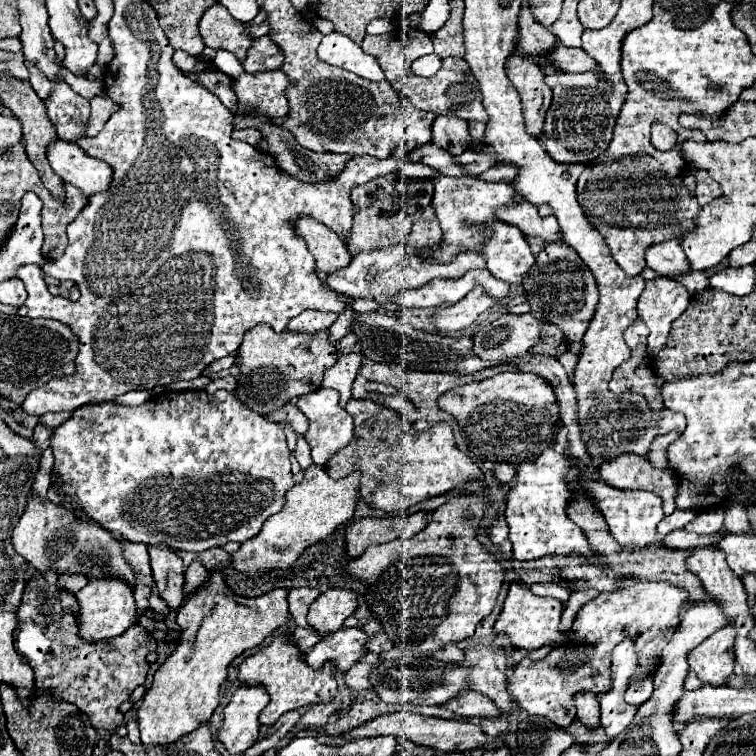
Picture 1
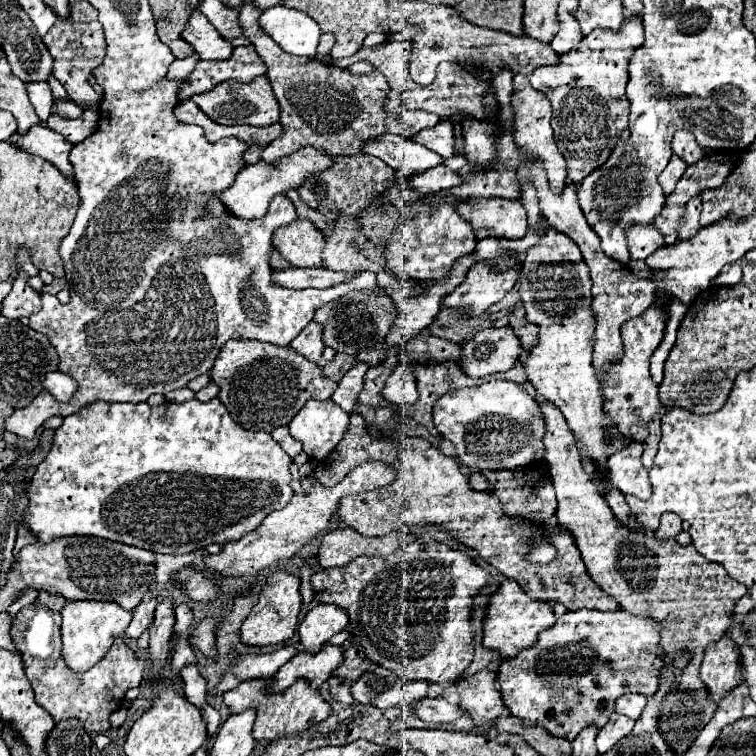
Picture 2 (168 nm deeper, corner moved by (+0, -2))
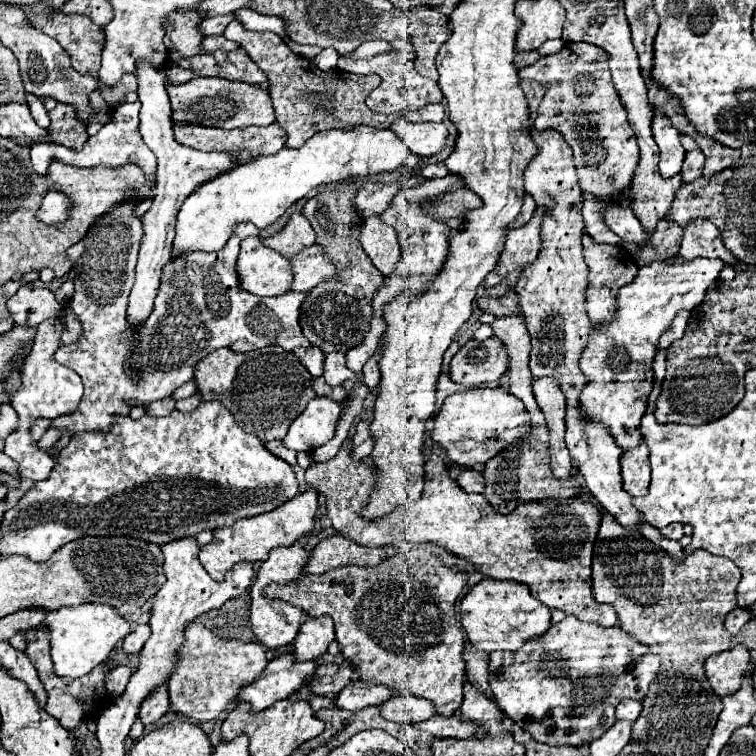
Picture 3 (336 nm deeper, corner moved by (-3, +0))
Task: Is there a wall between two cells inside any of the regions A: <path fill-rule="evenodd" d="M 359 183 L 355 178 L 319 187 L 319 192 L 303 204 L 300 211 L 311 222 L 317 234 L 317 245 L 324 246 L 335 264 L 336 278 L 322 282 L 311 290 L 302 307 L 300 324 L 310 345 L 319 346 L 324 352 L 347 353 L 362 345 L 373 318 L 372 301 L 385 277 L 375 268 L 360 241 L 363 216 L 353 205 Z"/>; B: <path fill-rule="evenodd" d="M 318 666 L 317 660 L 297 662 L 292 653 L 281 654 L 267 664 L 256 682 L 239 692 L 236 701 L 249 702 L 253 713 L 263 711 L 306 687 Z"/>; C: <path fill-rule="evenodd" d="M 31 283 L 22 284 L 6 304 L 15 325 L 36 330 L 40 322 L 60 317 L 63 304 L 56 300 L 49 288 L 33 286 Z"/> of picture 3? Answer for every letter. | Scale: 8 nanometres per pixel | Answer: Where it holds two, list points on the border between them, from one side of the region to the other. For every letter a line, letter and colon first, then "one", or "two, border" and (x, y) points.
A: one
B: one
C: one

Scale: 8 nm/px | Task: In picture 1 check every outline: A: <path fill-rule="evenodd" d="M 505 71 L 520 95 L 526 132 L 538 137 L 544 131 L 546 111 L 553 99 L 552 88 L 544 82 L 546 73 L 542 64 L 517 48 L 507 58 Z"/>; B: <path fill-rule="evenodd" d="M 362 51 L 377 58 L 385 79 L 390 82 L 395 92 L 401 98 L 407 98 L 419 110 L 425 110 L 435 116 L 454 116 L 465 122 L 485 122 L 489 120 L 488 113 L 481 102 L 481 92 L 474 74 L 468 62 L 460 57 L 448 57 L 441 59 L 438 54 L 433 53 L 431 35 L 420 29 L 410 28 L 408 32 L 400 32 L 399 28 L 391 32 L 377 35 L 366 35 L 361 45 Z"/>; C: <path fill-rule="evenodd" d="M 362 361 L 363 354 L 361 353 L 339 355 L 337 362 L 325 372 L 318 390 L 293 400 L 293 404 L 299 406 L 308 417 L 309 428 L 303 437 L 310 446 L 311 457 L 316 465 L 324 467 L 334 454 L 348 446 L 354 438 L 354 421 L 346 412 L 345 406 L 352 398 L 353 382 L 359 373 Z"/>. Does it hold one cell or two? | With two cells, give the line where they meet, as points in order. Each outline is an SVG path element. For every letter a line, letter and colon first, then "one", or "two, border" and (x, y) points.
A: one
B: two, border (431, 52), (420, 55), (411, 64), (414, 73), (433, 75), (440, 67), (442, 59)
C: two, border (320, 387), (333, 388), (339, 395), (338, 402), (344, 408)

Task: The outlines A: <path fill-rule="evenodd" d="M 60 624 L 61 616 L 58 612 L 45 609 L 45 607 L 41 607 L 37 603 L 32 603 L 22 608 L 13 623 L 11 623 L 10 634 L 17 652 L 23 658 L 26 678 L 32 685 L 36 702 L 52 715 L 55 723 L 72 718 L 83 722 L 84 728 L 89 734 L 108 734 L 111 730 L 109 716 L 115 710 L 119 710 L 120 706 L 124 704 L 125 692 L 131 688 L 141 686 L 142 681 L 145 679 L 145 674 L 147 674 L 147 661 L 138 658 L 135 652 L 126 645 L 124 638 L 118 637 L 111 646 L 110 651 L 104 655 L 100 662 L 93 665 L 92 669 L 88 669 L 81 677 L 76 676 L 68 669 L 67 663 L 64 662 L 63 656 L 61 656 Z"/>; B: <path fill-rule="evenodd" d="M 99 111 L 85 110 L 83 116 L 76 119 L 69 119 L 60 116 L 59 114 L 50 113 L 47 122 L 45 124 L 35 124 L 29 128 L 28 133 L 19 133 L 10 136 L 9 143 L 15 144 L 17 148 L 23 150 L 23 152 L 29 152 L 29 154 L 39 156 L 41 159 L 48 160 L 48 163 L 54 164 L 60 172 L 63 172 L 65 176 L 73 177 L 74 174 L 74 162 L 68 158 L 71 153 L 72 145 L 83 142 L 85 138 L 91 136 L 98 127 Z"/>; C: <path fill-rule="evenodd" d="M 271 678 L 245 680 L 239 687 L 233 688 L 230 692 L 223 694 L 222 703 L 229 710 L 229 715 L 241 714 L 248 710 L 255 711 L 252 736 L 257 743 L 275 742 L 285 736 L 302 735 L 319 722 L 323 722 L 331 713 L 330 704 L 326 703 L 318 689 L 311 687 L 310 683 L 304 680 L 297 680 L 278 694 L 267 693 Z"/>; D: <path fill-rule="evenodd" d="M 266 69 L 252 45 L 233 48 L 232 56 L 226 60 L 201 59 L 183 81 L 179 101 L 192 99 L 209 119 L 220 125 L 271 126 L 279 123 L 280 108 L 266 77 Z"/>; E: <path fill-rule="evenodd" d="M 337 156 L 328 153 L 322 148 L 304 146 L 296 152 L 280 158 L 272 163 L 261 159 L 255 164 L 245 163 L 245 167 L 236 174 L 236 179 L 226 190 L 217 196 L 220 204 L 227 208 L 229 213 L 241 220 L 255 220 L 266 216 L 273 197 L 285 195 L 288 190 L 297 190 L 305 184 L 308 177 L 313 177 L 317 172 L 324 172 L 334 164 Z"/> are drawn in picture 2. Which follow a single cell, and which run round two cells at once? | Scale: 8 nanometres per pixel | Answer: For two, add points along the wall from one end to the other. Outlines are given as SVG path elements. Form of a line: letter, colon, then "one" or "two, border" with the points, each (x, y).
A: one
B: two, border (44, 124), (57, 131), (72, 144)
C: one
D: two, border (265, 75), (259, 75), (250, 81), (221, 81), (190, 98)
E: one

